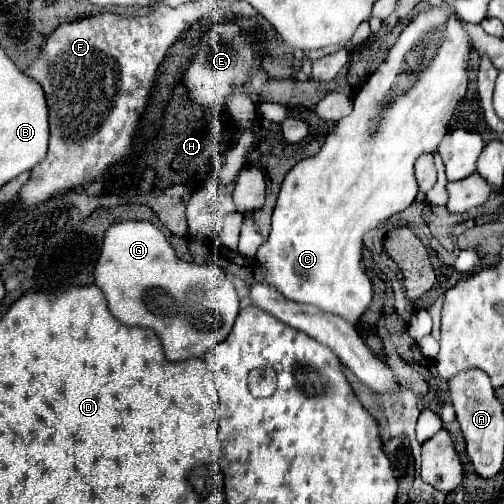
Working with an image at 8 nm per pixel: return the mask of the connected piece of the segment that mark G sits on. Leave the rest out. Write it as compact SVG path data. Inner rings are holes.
M127 221L109 227L103 239L101 257L95 267L95 285L99 285L109 301L111 313L125 325L141 325L151 327L159 335L163 343L163 351L169 361L185 361L191 357L203 357L211 351L219 341L223 341L239 315L239 295L233 283L225 277L223 269L209 263L187 263L181 261L165 235L149 221ZM189 291L199 295L197 303L187 303L185 297Z

